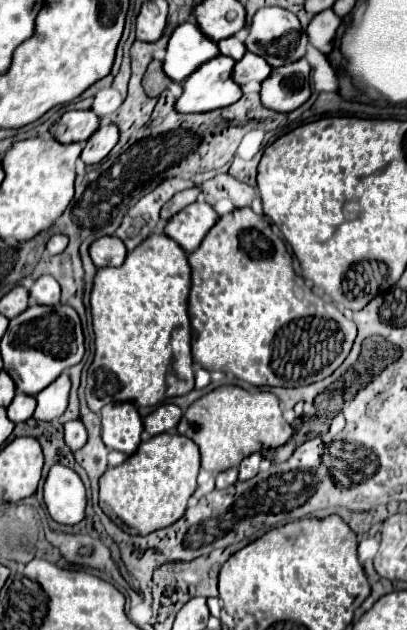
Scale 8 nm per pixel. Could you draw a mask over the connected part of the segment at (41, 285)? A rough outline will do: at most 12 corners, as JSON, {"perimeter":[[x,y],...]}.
{"perimeter":[[41,276],[29,296],[39,306],[59,304],[59,284]]}

